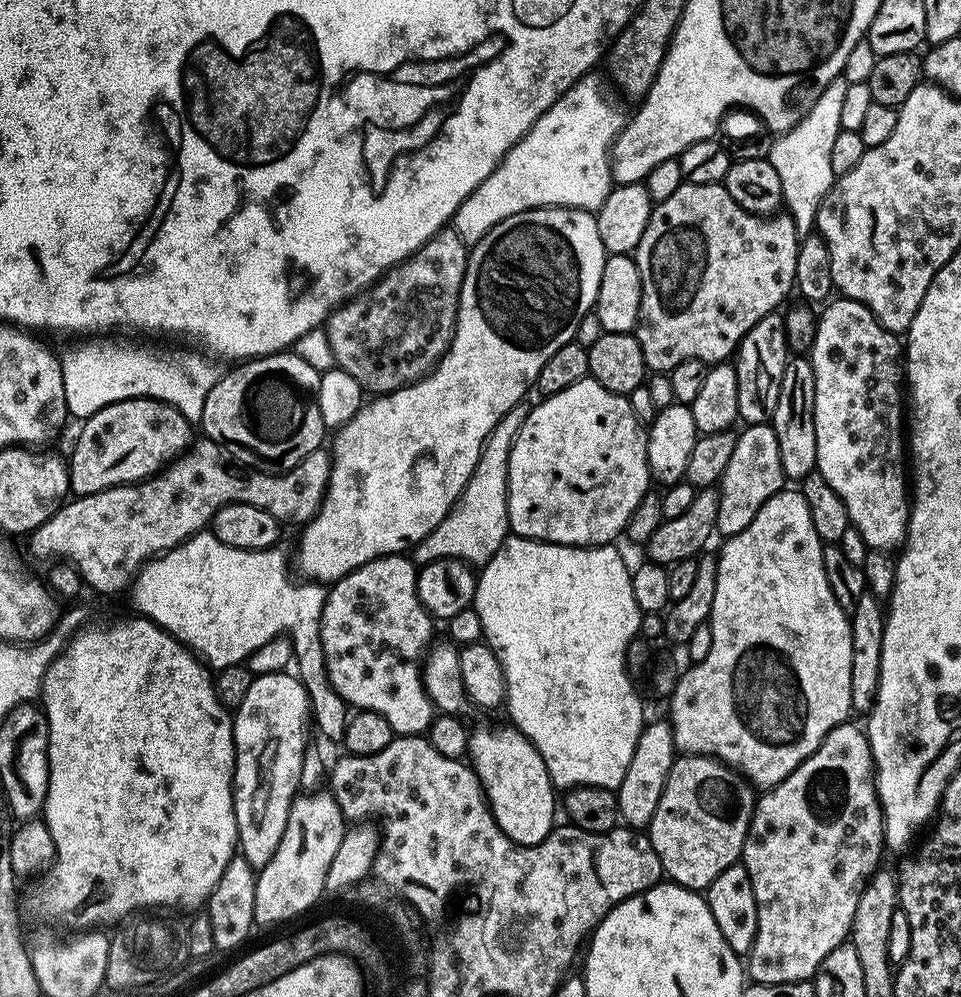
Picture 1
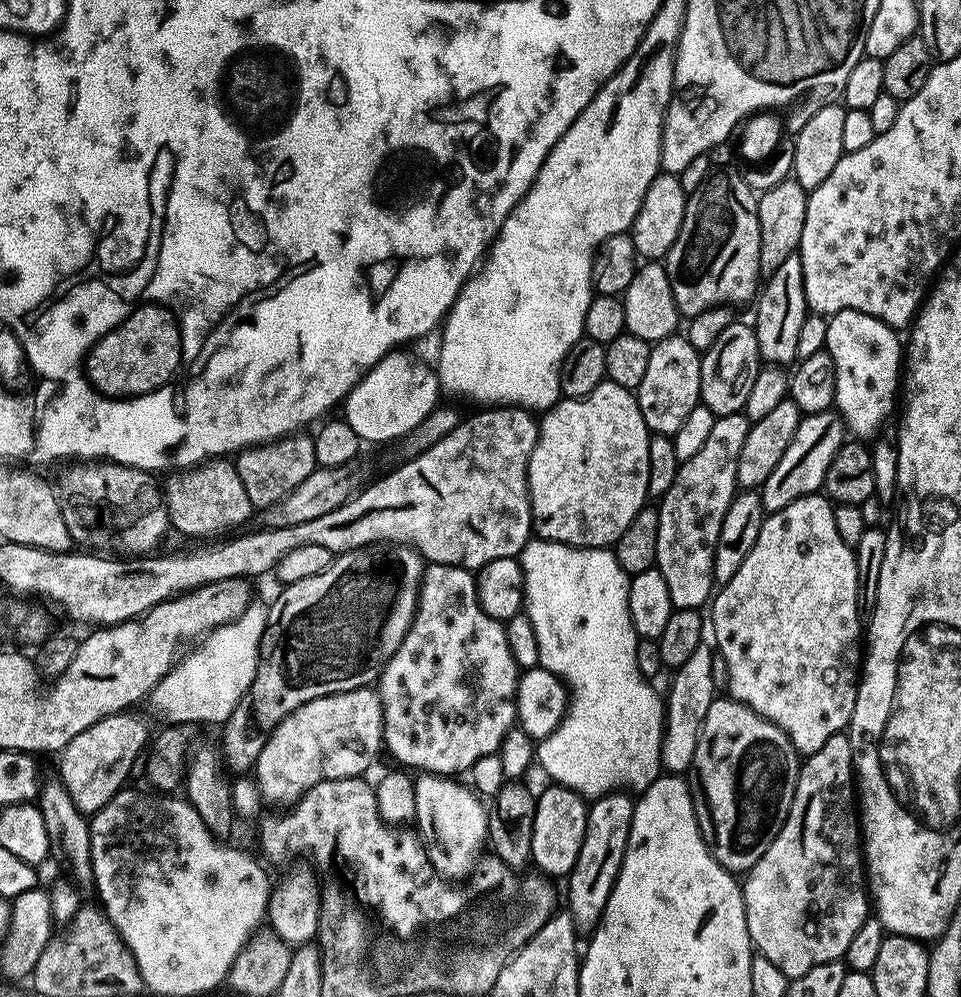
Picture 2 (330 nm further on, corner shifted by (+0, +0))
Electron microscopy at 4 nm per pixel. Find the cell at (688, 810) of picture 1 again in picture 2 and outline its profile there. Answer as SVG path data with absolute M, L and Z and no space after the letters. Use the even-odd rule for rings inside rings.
M731 698L713 699L698 734L691 771L696 772L704 795L700 832L708 841L712 857L727 872L747 873L766 854L770 842L788 817L801 757L788 735L770 721Z

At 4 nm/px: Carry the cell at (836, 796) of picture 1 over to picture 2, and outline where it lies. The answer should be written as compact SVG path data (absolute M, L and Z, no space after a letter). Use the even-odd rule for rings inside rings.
M841 734L826 738L826 742L822 742L822 750L811 753L801 763L800 777L796 783L796 793L792 799L786 822L782 826L782 830L776 832L774 842L770 842L766 854L762 854L762 858L758 858L758 862L753 868L748 869L742 880L742 891L744 893L748 933L755 951L759 955L770 958L770 962L774 962L774 966L778 966L778 970L782 970L782 974L795 978L814 970L814 966L822 966L831 960L840 960L847 957L848 947L854 938L854 934L858 934L858 930L870 916L870 896L866 891L866 865L862 855L862 833L858 819L858 804L854 799L854 757L852 744L848 741L847 735Z

